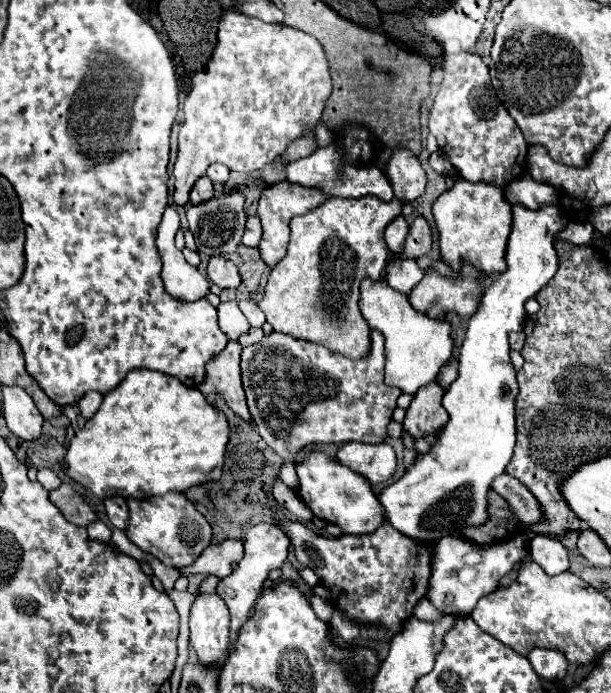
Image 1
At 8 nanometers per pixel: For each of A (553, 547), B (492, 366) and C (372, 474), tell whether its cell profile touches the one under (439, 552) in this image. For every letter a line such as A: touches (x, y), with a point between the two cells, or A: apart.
A: touches (528, 544)
B: touches (446, 534)
C: apart

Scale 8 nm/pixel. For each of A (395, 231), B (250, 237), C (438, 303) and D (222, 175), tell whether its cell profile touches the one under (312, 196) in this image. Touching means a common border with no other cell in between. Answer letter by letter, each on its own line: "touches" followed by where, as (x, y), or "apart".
A: apart
B: touches (261, 229)
C: apart
D: apart

